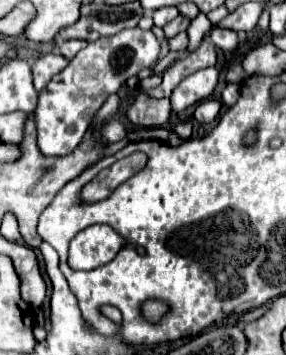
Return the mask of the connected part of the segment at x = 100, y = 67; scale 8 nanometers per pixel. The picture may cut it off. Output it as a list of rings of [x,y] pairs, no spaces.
[[[140,27],[124,29],[112,37],[100,37],[98,41],[88,43],[38,95],[38,107],[32,115],[38,131],[40,153],[44,157],[70,155],[80,145],[100,105],[104,105],[112,93],[118,93],[126,79],[138,75],[144,67],[152,67],[152,63],[158,61],[158,55],[158,39],[152,31],[142,31]]]

